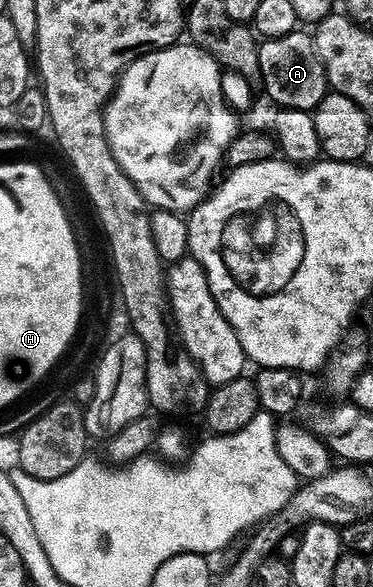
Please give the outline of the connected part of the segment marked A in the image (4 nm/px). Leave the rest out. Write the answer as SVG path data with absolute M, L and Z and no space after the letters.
M296 30L259 44L259 80L275 106L311 112L327 95L329 85L314 39L303 32Z

